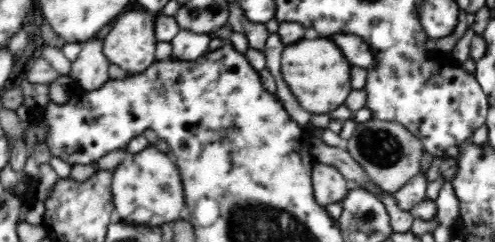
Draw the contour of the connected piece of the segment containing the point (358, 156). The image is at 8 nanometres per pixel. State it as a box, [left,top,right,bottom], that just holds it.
[345,118,424,191]

